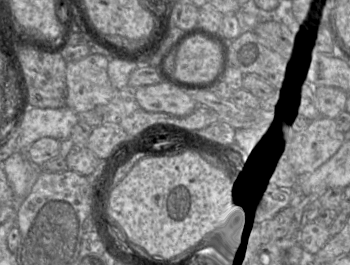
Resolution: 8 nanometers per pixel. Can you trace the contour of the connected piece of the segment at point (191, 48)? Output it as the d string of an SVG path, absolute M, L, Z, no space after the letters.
M195 35L180 43L171 57L171 76L187 83L212 79L220 65L220 50L212 41Z

